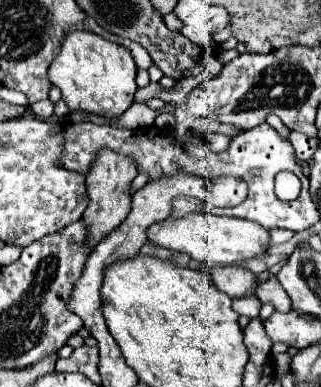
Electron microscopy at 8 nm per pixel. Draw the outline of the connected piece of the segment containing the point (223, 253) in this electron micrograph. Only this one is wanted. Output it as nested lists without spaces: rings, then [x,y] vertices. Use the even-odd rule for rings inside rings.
[[[192,214],[180,220],[156,222],[148,228],[146,234],[148,240],[152,240],[158,246],[184,252],[192,260],[198,260],[202,264],[222,264],[222,266],[262,256],[268,250],[270,240],[268,230],[256,222],[228,216],[204,216],[204,214]]]

